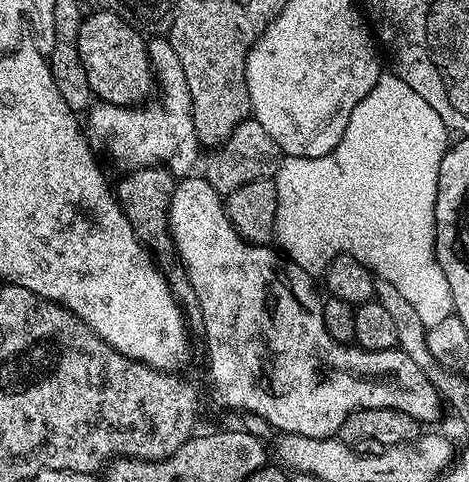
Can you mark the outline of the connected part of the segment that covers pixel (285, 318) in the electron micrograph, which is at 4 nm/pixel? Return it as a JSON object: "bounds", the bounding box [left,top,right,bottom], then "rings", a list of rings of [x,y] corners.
{"bounds":[168,176,444,438],"rings":[[[182,176],[175,181],[172,200],[168,208],[168,224],[170,225],[170,235],[174,241],[174,253],[178,255],[182,269],[186,271],[188,280],[196,292],[198,310],[200,315],[202,314],[202,330],[206,333],[206,358],[210,361],[210,382],[214,385],[214,402],[216,405],[227,406],[230,410],[240,410],[239,412],[263,417],[275,431],[282,434],[299,434],[313,438],[335,437],[346,417],[357,410],[399,410],[408,416],[412,416],[419,424],[434,422],[441,416],[444,399],[441,394],[435,391],[424,371],[412,361],[412,356],[408,356],[404,351],[397,348],[392,350],[364,350],[357,344],[347,344],[335,340],[324,324],[323,299],[318,298],[317,292],[314,291],[315,279],[310,271],[300,268],[295,262],[291,262],[289,258],[269,245],[254,246],[251,242],[244,241],[226,215],[223,195],[217,194],[212,188],[212,184],[208,184],[208,180],[204,176],[194,177]]]}

